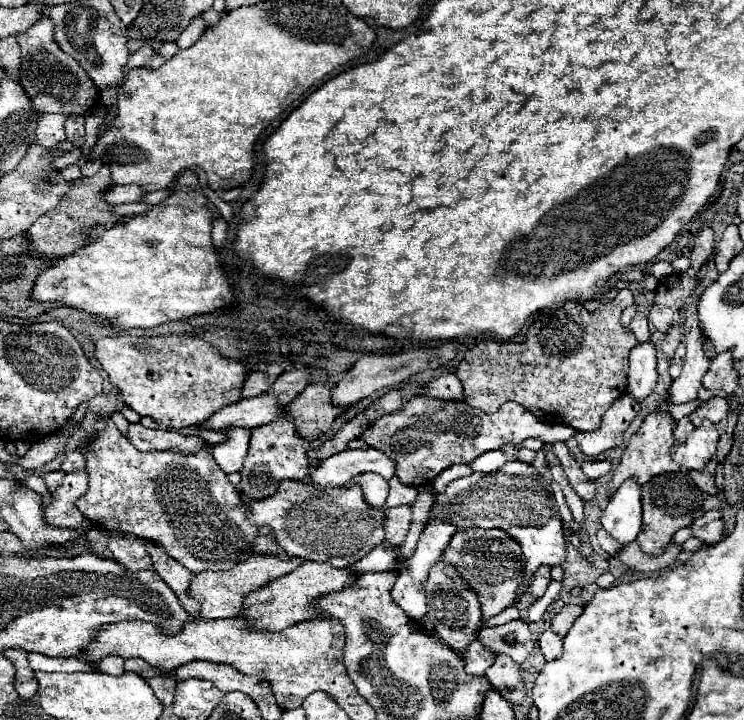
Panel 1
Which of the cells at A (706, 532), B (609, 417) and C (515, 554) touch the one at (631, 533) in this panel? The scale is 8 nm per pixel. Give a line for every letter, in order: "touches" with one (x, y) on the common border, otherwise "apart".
A: apart
B: apart
C: apart

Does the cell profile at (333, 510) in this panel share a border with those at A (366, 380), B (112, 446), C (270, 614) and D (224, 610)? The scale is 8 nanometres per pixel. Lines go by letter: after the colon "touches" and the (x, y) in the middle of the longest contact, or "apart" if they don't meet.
A: apart
B: touches (249, 515)
C: touches (326, 562)
D: touches (298, 556)

